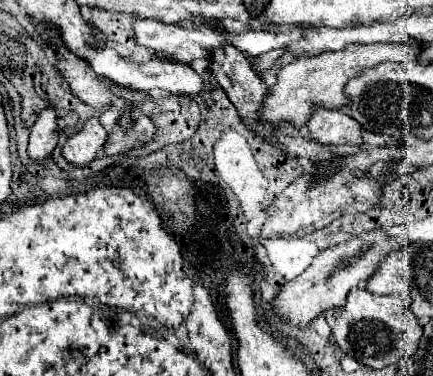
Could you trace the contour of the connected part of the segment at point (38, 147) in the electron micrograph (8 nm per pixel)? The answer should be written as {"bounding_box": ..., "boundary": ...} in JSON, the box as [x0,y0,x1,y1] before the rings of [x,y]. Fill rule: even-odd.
{"bounding_box":[28,104,58,160],"boundary":[[[50,104],[46,106],[34,126],[30,128],[30,140],[28,140],[28,156],[30,160],[44,160],[58,144],[58,116],[56,108]]]}

